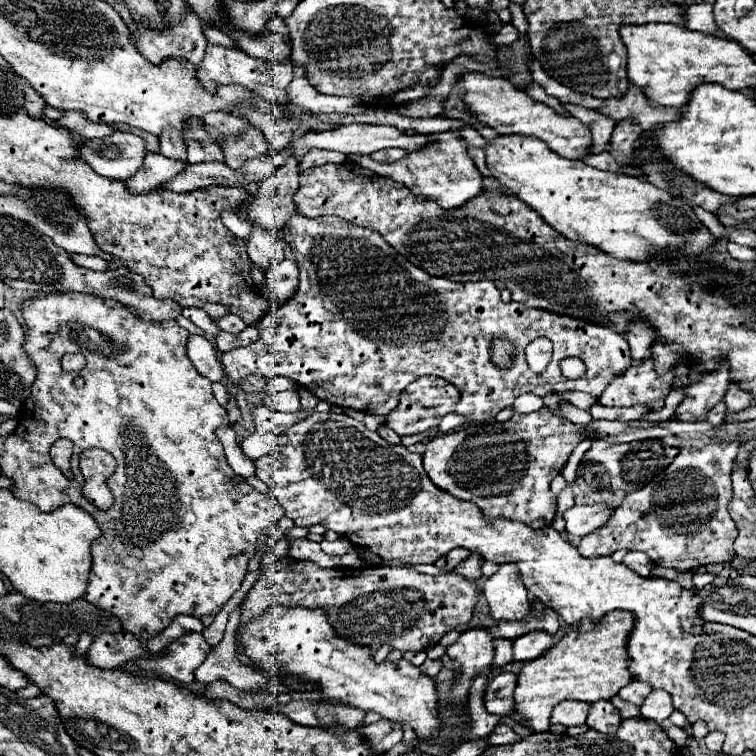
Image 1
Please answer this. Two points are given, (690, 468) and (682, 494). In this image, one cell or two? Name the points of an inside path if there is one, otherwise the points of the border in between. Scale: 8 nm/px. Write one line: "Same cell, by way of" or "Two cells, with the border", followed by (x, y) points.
Same cell, by way of (688, 482)

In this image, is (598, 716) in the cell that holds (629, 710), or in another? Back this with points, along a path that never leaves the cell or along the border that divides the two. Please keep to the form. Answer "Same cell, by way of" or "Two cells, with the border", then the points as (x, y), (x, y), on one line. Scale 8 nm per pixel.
Two cells, with the border (611, 701), (611, 703), (620, 711), (622, 720)

